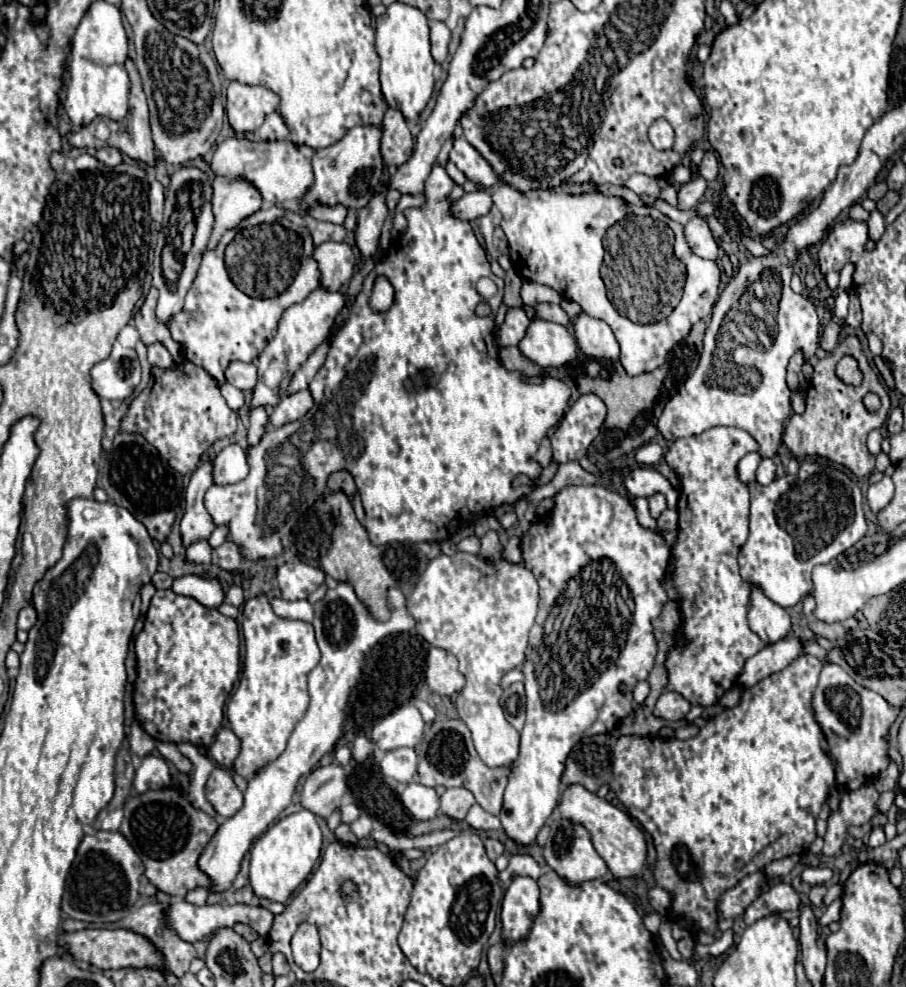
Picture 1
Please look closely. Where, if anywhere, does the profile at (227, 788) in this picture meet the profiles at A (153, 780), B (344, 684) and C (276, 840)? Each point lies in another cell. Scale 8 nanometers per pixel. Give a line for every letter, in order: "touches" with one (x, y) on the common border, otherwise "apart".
A: apart
B: touches (237, 810)
C: apart

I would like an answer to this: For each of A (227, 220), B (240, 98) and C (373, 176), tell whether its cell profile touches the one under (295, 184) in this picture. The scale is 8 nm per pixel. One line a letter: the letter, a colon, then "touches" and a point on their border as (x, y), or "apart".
A: touches (244, 180)
B: touches (241, 135)
C: touches (313, 175)

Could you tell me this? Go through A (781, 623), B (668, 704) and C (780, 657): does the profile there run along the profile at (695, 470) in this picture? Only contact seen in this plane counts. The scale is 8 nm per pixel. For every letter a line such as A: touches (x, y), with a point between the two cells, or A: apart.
A: touches (748, 621)
B: touches (680, 694)
C: touches (747, 660)

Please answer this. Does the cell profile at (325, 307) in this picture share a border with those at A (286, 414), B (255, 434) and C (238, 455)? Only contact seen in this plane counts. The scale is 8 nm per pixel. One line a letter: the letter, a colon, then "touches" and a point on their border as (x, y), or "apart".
A: touches (279, 402)
B: touches (261, 406)
C: apart

